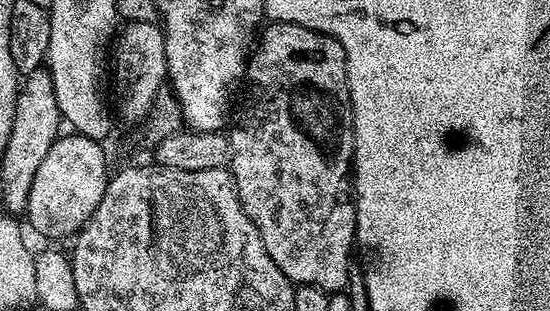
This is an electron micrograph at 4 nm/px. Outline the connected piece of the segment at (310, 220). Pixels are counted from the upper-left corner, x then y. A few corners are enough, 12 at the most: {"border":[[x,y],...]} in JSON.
{"border":[[267,23],[228,128],[291,284],[350,283],[354,115],[336,38]]}

